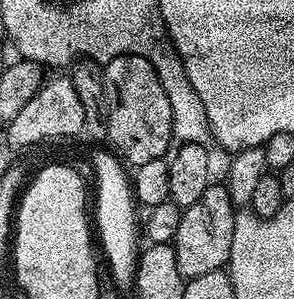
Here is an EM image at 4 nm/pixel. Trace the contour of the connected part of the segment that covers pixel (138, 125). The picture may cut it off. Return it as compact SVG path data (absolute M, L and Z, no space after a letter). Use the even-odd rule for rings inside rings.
M120 53L115 59L104 62L103 78L107 121L109 119L108 144L133 167L165 157L169 153L169 141L174 140L173 120L167 91L163 91L155 67L139 55Z

